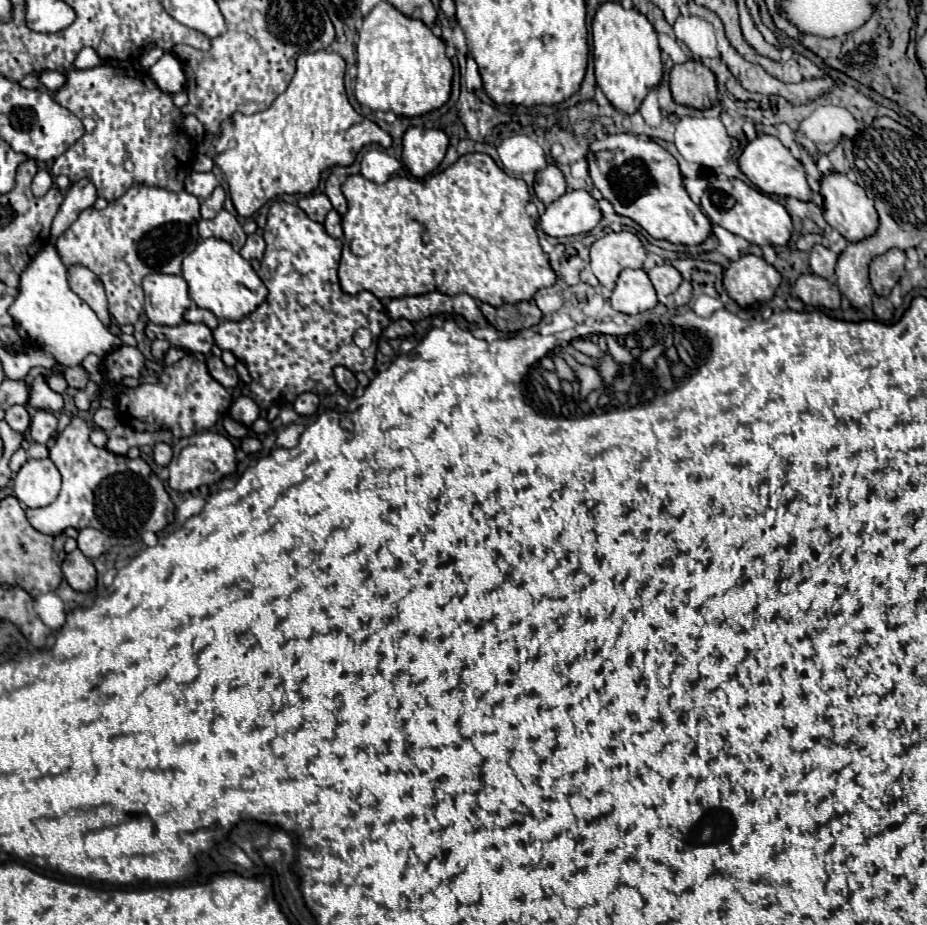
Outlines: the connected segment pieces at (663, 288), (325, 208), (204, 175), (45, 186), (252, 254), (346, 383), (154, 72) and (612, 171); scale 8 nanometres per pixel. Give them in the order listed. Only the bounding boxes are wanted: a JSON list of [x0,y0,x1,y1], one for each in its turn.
[[648,264,682,296],[298,194,332,222],[186,172,216,198],[32,170,52,196],[240,234,266,260],[334,366,358,396],[148,52,186,94],[590,134,712,246]]

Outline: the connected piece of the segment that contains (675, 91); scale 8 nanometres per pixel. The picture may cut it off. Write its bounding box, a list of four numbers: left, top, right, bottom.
[670,60,718,110]

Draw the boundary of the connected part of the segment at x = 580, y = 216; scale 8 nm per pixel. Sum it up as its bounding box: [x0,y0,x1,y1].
[540,190,602,236]

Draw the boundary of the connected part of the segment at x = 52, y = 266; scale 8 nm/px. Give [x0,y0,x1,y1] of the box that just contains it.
[10,244,122,366]

